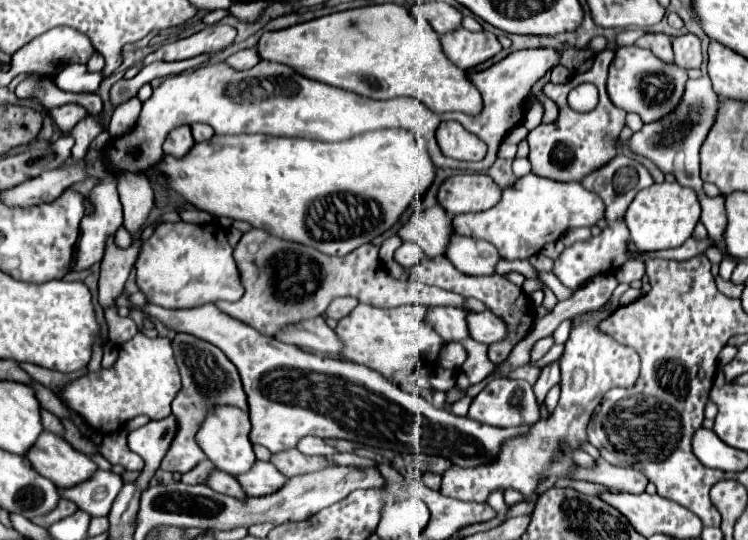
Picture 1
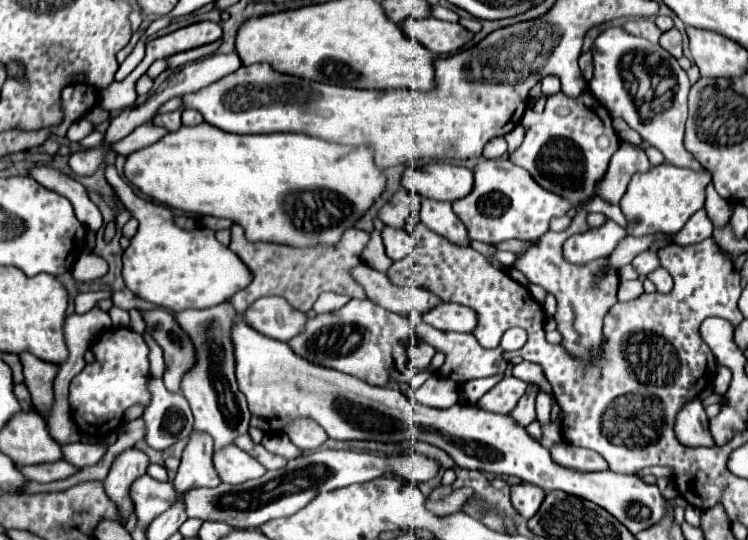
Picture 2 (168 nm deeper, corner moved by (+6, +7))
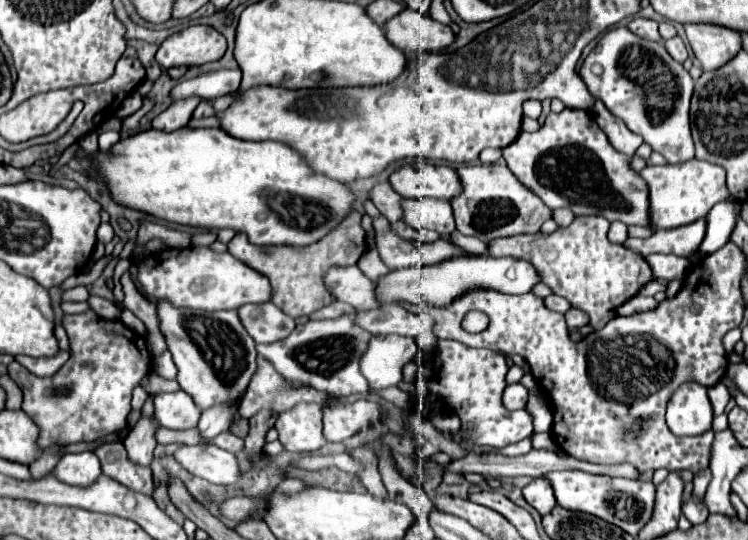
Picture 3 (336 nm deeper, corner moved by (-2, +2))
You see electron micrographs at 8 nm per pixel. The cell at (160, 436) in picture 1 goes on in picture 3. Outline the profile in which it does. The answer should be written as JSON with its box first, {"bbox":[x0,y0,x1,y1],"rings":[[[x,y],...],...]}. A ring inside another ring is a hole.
{"bbox":[154,392,200,430],"rings":[[[158,392],[154,396],[156,420],[170,430],[196,428],[200,420],[200,410],[194,406],[194,400],[184,392]]]}

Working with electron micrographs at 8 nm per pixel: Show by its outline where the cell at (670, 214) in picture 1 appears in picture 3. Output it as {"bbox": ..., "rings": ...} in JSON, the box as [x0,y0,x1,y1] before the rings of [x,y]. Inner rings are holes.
{"bbox":[640,160,732,230],"rings":[[[690,160],[684,164],[646,166],[640,176],[650,190],[650,226],[652,230],[678,228],[704,218],[720,200],[732,200],[726,190],[726,170],[722,166]]]}

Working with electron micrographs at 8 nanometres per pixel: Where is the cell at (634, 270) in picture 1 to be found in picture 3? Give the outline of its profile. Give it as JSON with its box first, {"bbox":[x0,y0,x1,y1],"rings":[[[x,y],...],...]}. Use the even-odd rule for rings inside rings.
{"bbox":[646,254,690,280],"rings":[[[652,254],[646,258],[646,262],[652,268],[652,274],[658,280],[682,280],[686,276],[686,270],[690,268],[690,262],[680,256],[668,256],[668,254]]]}

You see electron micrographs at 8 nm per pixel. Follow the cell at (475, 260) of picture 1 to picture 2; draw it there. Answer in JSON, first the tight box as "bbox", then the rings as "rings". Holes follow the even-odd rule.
{"bbox":[420,199,470,247],"rings":[[[422,199],[422,211],[420,211],[420,221],[444,235],[446,239],[450,239],[452,243],[456,245],[462,245],[462,247],[468,247],[470,243],[470,237],[466,233],[466,227],[462,225],[462,221],[458,221],[458,217],[454,215],[452,211],[452,205],[448,201],[430,201],[430,199]]]}

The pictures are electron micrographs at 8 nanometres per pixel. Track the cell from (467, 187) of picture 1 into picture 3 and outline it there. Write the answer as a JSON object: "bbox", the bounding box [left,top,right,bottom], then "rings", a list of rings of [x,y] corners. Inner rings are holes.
{"bbox":[390,162,462,200],"rings":[[[424,162],[402,166],[390,176],[390,184],[404,198],[454,200],[462,194],[462,182],[456,170]]]}

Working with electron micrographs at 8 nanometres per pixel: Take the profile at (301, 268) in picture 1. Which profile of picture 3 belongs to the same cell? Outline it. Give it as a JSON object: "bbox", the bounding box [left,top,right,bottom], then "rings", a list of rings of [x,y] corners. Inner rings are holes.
{"bbox":[228,212,366,318],"rings":[[[358,212],[350,214],[350,218],[346,218],[346,222],[342,222],[342,226],[338,226],[338,230],[334,230],[334,234],[328,234],[326,238],[310,244],[310,246],[276,246],[276,248],[268,248],[268,246],[254,246],[248,242],[246,234],[236,234],[230,244],[228,250],[232,256],[242,258],[244,264],[248,264],[250,268],[254,268],[256,272],[264,274],[270,278],[272,284],[272,302],[286,310],[286,314],[290,314],[292,318],[298,316],[310,316],[312,312],[328,306],[330,302],[334,302],[334,294],[328,290],[328,286],[324,284],[324,274],[332,268],[332,266],[352,266],[360,260],[360,256],[366,252],[366,232],[360,226],[362,216]]]}

